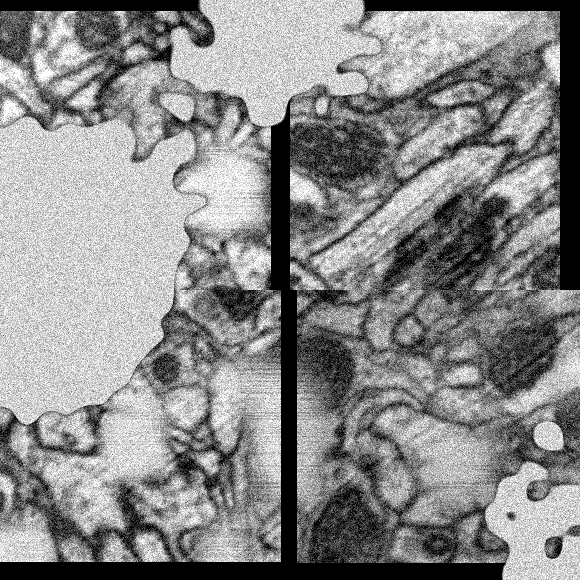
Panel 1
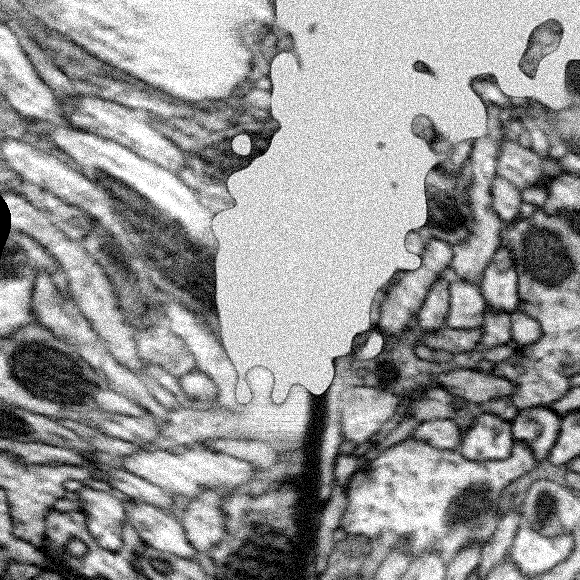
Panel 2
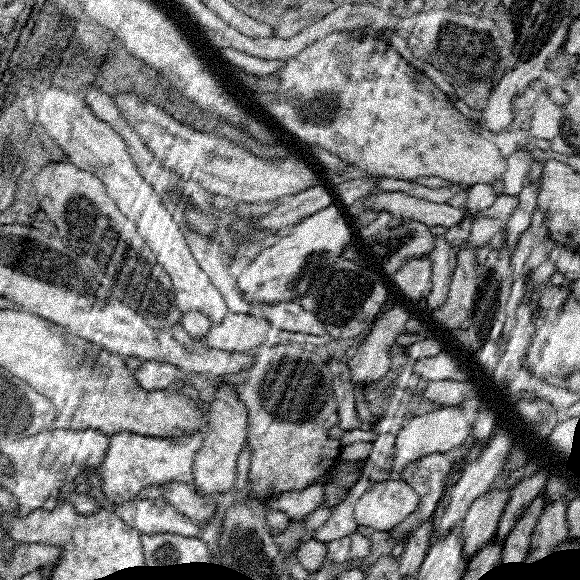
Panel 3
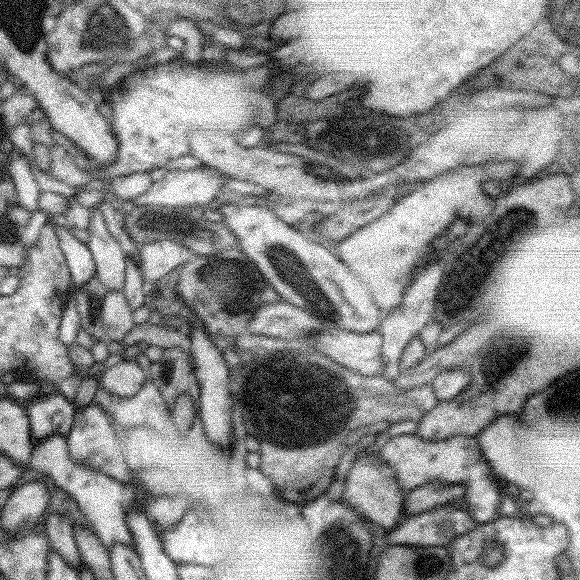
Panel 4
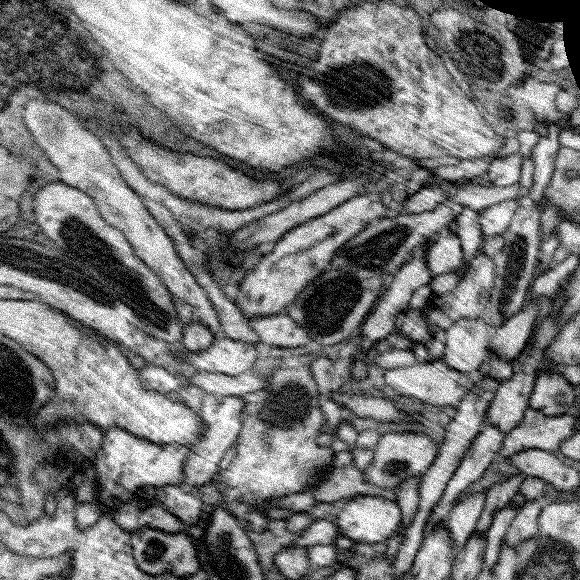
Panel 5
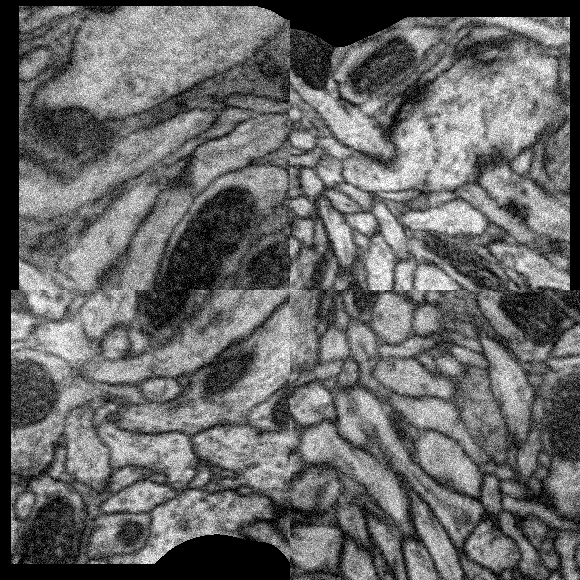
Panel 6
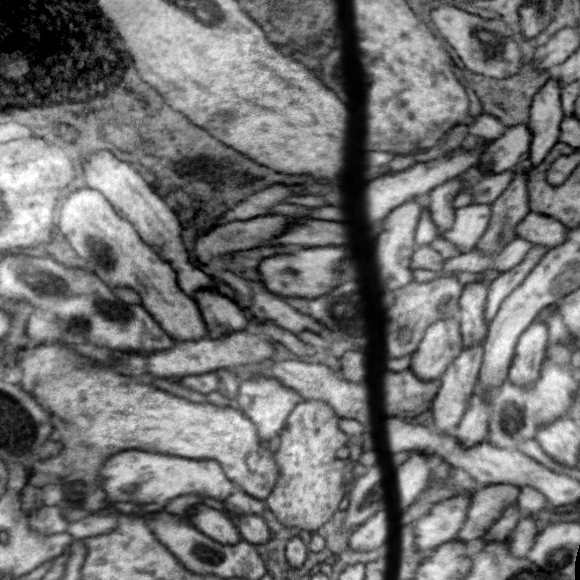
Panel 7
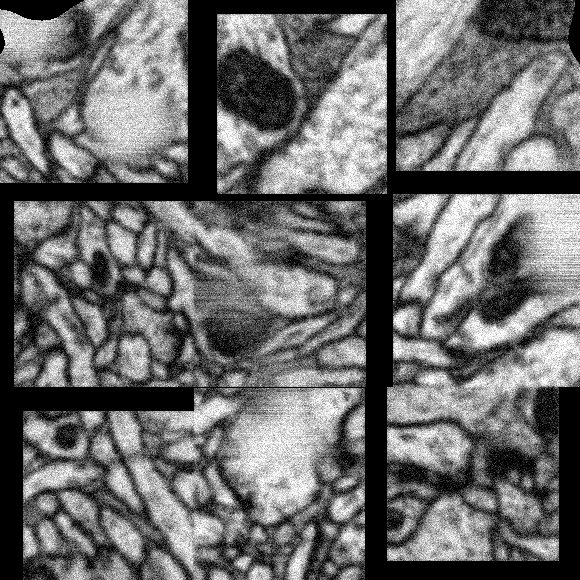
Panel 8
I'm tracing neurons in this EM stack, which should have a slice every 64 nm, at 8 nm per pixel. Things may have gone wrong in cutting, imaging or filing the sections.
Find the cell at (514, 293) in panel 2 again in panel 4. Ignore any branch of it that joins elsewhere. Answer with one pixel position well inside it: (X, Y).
(82, 270)

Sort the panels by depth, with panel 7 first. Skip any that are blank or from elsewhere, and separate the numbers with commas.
7, 8, 5, 3, 6, 4, 1, 2

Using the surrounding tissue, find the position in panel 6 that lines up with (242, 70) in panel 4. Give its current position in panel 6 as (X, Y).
(527, 64)

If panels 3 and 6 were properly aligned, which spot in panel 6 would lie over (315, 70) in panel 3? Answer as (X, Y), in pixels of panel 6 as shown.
(530, 61)

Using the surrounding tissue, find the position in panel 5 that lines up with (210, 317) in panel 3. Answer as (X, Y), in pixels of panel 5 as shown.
(209, 339)

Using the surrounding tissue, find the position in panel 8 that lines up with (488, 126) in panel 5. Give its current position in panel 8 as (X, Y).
(81, 112)

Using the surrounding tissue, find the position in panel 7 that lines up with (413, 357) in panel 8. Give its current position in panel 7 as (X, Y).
(215, 363)

